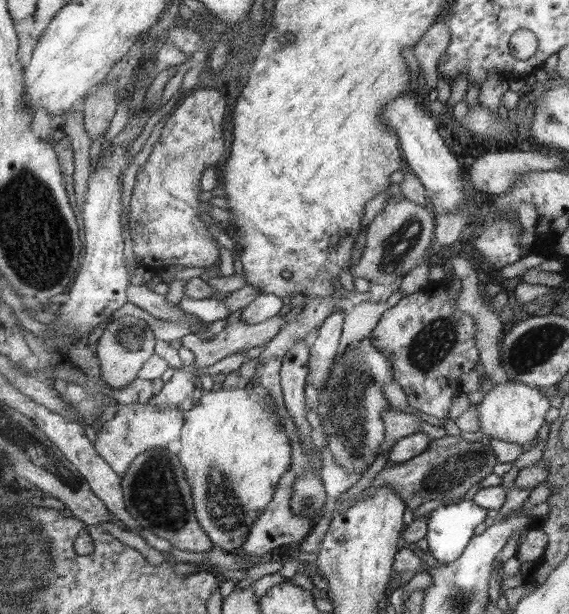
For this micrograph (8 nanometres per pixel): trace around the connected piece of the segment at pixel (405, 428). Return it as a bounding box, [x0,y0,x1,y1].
[379,409,421,454]

